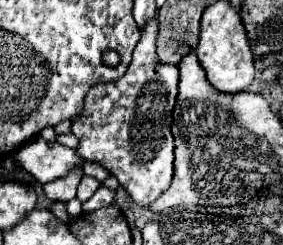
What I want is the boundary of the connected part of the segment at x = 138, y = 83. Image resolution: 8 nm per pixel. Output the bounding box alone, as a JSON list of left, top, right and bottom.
[72,17,180,205]

